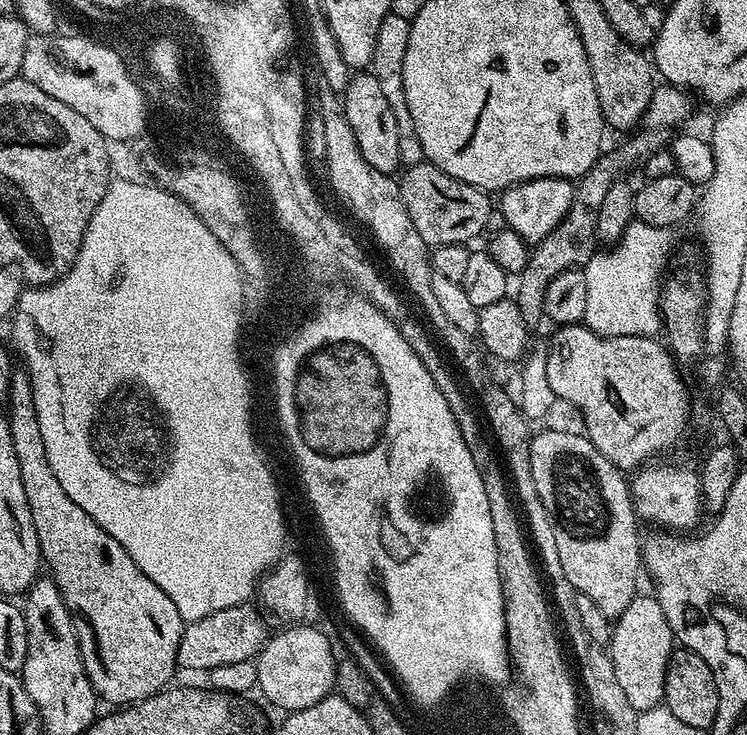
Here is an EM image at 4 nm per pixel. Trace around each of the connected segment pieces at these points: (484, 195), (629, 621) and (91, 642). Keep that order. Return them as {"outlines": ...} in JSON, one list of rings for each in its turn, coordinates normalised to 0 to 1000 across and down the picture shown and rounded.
{"outlines":[[[[576,222],[554,223],[539,230],[541,241],[534,241],[533,249],[538,275],[544,280],[544,291],[549,291],[550,314],[565,318],[565,329],[574,335],[585,332],[627,332],[637,320],[644,320],[651,307],[651,295],[661,282],[655,263],[647,256],[636,256],[613,242],[602,242],[592,231],[586,231]]],[[[853,808],[835,834],[823,839],[817,884],[827,933],[833,933],[833,944],[838,944],[838,955],[843,955],[847,966],[855,971],[884,961],[889,950],[892,906],[902,886],[902,867],[877,810]]],[[[17,505],[8,548],[11,548],[8,559],[11,573],[13,574],[13,590],[19,590],[19,612],[24,616],[24,635],[29,639],[29,661],[35,661],[35,683],[40,683],[40,699],[46,705],[46,716],[51,727],[54,755],[63,777],[64,773],[70,777],[66,778],[67,788],[78,797],[88,824],[94,829],[100,842],[102,867],[107,875],[107,894],[112,897],[112,910],[120,922],[123,936],[129,940],[130,948],[135,954],[146,952],[150,961],[170,961],[181,954],[194,952],[197,947],[203,947],[206,943],[216,940],[229,927],[225,924],[234,914],[238,914],[236,891],[238,890],[238,879],[246,861],[249,845],[238,835],[238,824],[233,824],[233,819],[228,819],[228,814],[220,804],[185,771],[179,765],[179,759],[174,759],[170,748],[151,729],[145,727],[142,721],[137,721],[137,716],[131,716],[131,710],[126,710],[126,705],[120,705],[120,699],[115,699],[115,694],[110,694],[110,688],[104,688],[104,683],[99,683],[99,678],[94,678],[94,672],[88,672],[88,667],[83,667],[83,656],[78,656],[78,650],[72,650],[72,639],[67,639],[67,629],[62,623],[62,601],[56,601],[56,585],[51,580],[51,558],[46,558],[46,525],[36,505]]]]}

